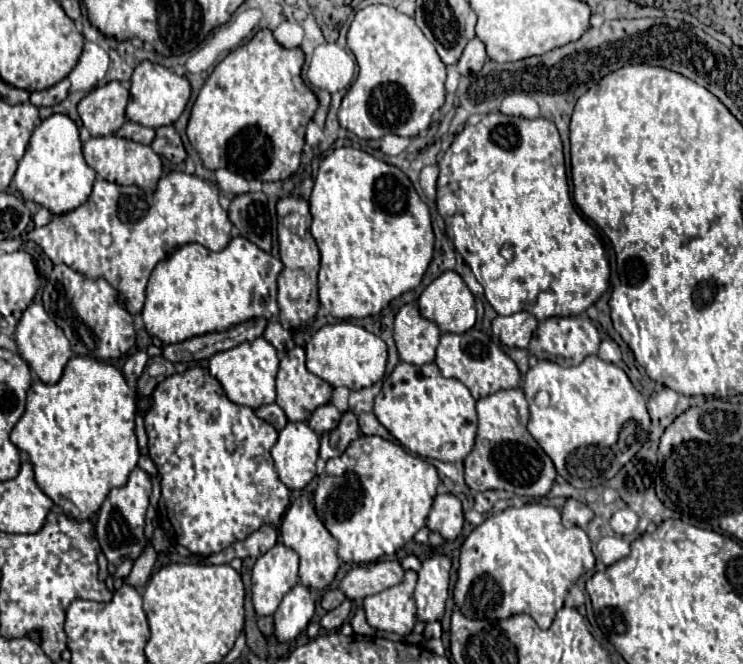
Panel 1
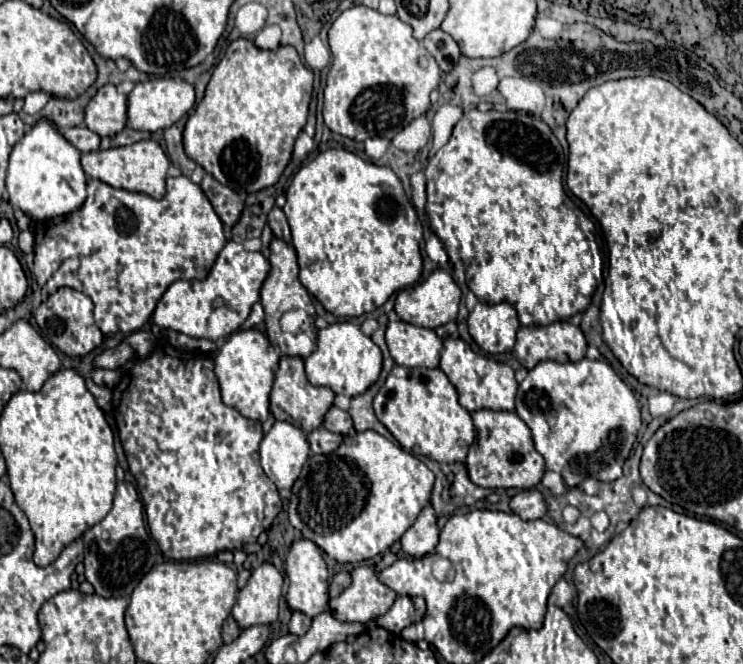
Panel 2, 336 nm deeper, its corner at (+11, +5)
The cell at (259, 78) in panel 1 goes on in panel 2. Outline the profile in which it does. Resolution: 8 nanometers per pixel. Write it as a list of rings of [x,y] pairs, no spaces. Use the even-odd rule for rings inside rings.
[[[236,39],[228,45],[222,61],[216,65],[204,99],[196,105],[184,127],[184,151],[186,155],[202,165],[222,185],[232,187],[242,193],[256,193],[260,189],[272,187],[282,171],[286,169],[294,141],[302,127],[306,125],[308,105],[312,99],[312,71],[306,69],[294,47],[280,45],[274,51],[264,51],[250,39]]]

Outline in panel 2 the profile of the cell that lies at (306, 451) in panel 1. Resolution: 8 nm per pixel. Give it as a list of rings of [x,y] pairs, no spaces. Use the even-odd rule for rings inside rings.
[[[276,421],[260,445],[260,463],[278,489],[290,489],[310,455],[304,431],[286,421]]]

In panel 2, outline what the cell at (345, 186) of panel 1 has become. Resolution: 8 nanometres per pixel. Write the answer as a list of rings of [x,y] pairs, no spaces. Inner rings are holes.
[[[328,149],[294,175],[282,211],[292,229],[292,245],[298,253],[302,285],[336,317],[372,313],[384,305],[392,293],[414,285],[422,273],[422,225],[402,181],[390,167],[374,165],[344,149]]]

